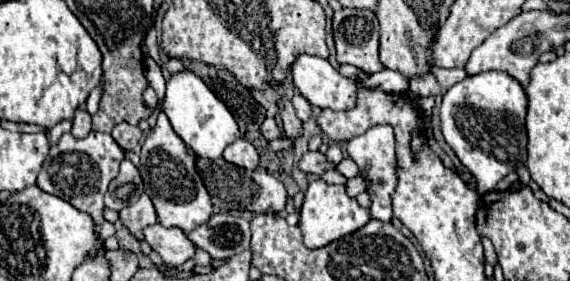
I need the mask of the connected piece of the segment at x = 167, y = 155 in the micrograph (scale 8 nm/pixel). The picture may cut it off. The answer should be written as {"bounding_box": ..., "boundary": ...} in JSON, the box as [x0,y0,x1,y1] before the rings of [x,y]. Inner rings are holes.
{"bounding_box":[140,57,212,233],"boundary":[[[152,57],[146,59],[146,79],[158,95],[158,123],[142,145],[142,153],[140,153],[142,181],[144,181],[144,187],[146,187],[146,193],[150,195],[152,203],[154,203],[158,223],[164,225],[164,227],[180,227],[182,231],[190,233],[198,225],[208,223],[208,219],[212,217],[212,201],[210,201],[210,195],[208,195],[200,175],[196,173],[194,155],[184,145],[184,141],[174,133],[166,113],[162,111],[166,81],[162,77],[160,65]]]}

